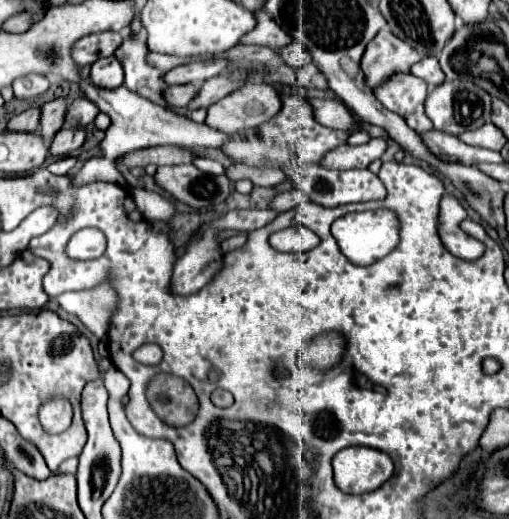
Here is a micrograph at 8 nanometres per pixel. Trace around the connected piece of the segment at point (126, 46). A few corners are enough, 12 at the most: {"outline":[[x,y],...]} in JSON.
{"outline":[[129,35],[115,57],[125,87],[167,107],[165,71],[147,63],[143,39]]}

